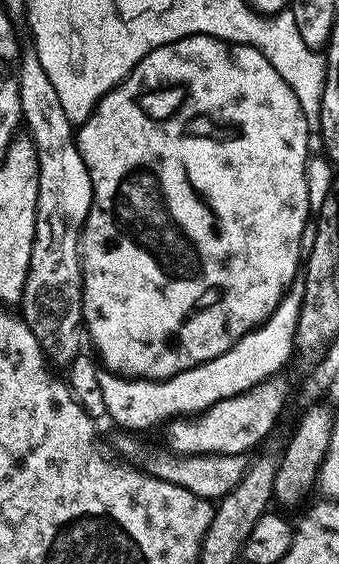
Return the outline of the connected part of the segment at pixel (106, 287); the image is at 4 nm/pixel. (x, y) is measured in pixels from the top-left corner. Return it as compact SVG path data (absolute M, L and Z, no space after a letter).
M185 36L183 40L177 40L152 50L126 75L125 80L118 87L111 90L107 96L103 96L101 102L94 107L93 114L77 129L76 139L78 142L78 153L84 158L84 166L88 166L88 174L92 178L92 206L86 219L86 225L82 227L80 237L82 318L84 321L84 332L88 337L89 343L90 340L94 343L94 348L98 351L99 358L106 363L103 365L109 371L135 380L166 380L170 376L175 376L177 372L183 372L189 368L206 364L212 358L224 354L237 340L244 338L249 332L259 328L274 313L284 293L295 283L294 275L297 272L299 275L300 261L304 256L302 235L305 232L307 235L308 224L306 228L306 219L309 216L311 219L312 216L312 209L309 206L308 182L306 181L306 165L308 157L311 155L310 132L312 132L312 125L304 118L304 110L300 110L300 102L296 102L296 94L292 94L288 82L284 82L284 78L280 78L280 74L276 74L272 62L268 62L268 58L264 58L264 54L260 54L260 50L249 48L246 44L228 44L224 40L217 40L211 36Z

